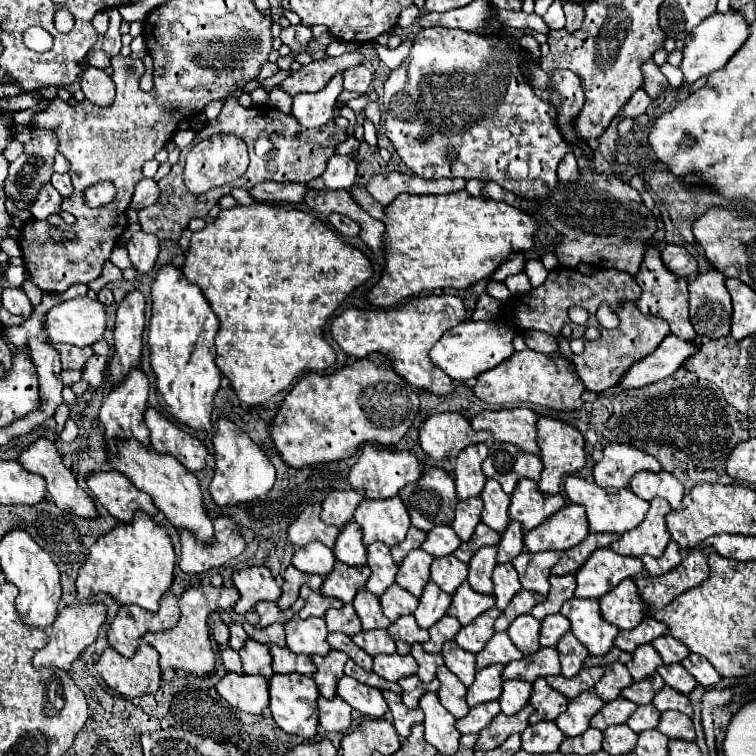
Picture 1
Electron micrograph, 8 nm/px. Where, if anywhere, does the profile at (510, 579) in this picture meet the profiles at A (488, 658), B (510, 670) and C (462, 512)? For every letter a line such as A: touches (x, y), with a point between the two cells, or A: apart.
A: apart
B: apart
C: apart

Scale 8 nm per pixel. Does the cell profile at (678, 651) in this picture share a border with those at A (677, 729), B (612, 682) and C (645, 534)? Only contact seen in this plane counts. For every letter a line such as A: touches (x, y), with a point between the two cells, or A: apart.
A: apart
B: apart
C: apart

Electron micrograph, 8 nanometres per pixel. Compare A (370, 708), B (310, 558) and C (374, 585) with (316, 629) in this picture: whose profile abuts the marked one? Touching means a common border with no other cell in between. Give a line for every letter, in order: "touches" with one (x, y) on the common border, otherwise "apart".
A: apart
B: apart
C: apart

